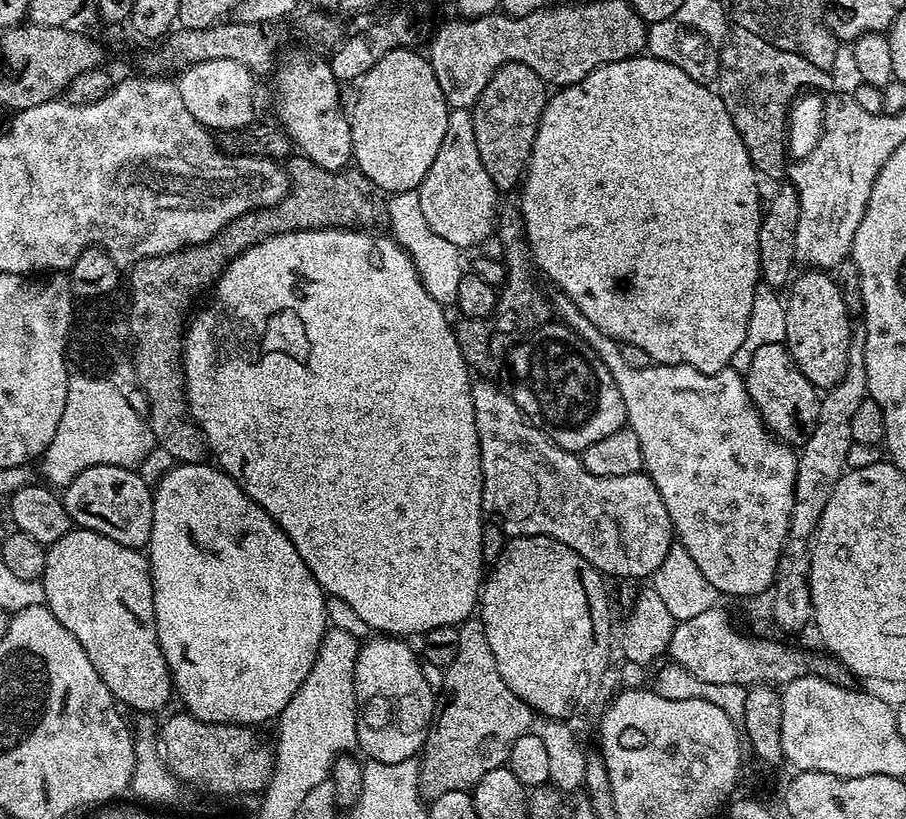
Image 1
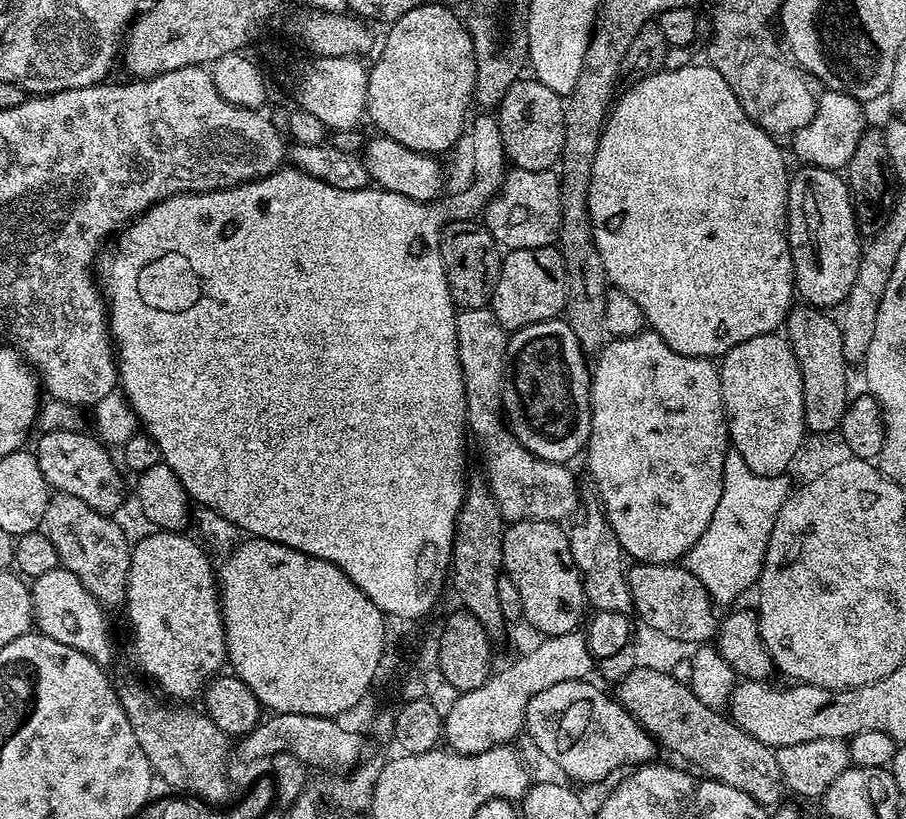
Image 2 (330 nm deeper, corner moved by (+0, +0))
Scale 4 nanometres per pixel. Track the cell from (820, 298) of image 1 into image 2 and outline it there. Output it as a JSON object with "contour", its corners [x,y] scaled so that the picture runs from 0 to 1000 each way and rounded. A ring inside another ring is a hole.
{"contour":[[[887,203],[882,206],[884,210],[873,216],[870,221],[870,299],[876,320],[876,335],[879,336],[879,354],[882,365],[889,371],[895,371],[898,376],[906,379],[918,379],[918,375],[930,372],[932,365],[938,359],[938,349],[943,349],[943,339],[947,339],[947,325],[951,311],[951,289],[945,280],[945,263],[940,255],[940,239],[936,234],[935,219],[926,209],[916,205],[898,205]]]}

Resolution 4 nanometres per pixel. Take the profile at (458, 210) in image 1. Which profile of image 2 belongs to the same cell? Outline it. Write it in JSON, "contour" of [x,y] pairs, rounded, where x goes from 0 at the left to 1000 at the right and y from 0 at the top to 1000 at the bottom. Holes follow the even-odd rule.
{"contour":[[[562,206],[551,237],[535,254],[532,269],[547,297],[562,306],[608,302],[617,289],[619,274],[617,214],[610,206]]]}

